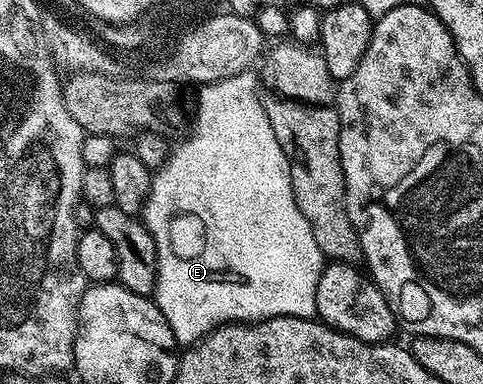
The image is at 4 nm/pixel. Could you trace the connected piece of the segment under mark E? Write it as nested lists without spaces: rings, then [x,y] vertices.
[[[246,72],[230,78],[221,78],[200,87],[201,95],[197,98],[197,127],[193,135],[174,149],[168,161],[156,171],[151,184],[149,199],[143,211],[145,227],[153,233],[157,242],[157,288],[155,301],[163,312],[165,323],[177,337],[182,347],[188,348],[201,341],[218,326],[230,324],[252,324],[264,318],[307,318],[312,319],[317,313],[315,304],[315,288],[319,288],[319,276],[323,269],[323,255],[319,244],[315,244],[315,236],[311,236],[311,224],[307,224],[307,216],[299,212],[299,204],[295,204],[295,196],[291,188],[291,172],[289,156],[283,152],[279,140],[269,123],[265,106],[259,93],[259,78],[256,73]]]

